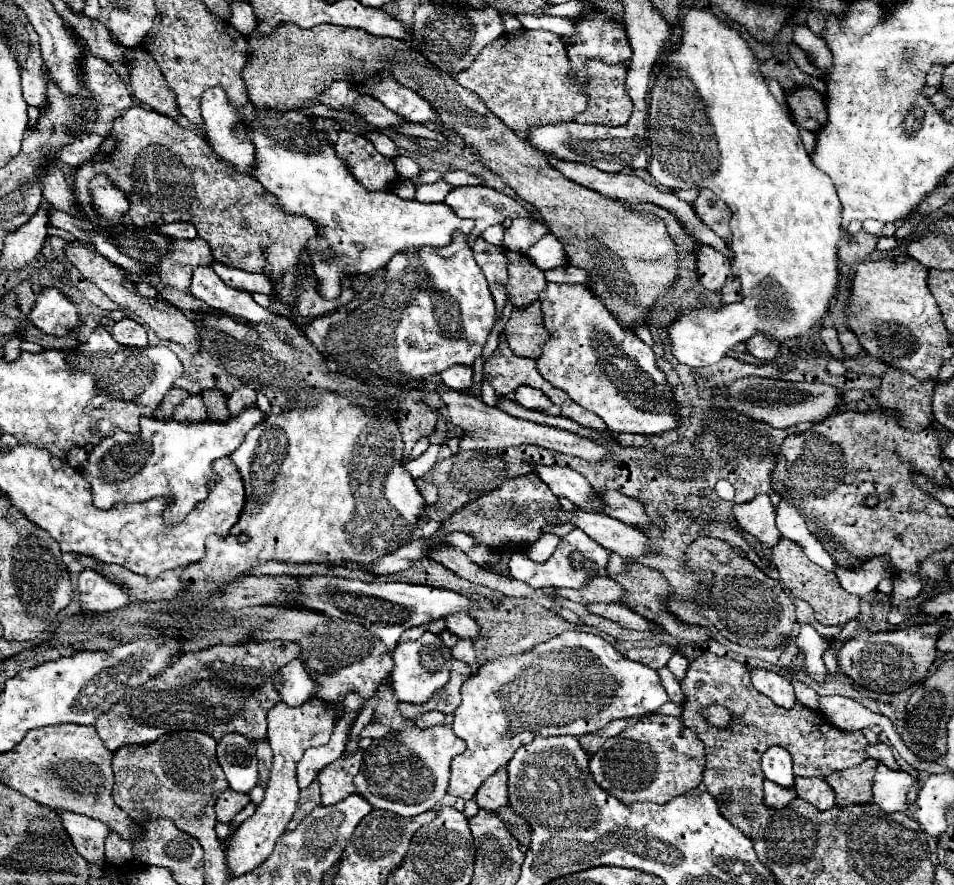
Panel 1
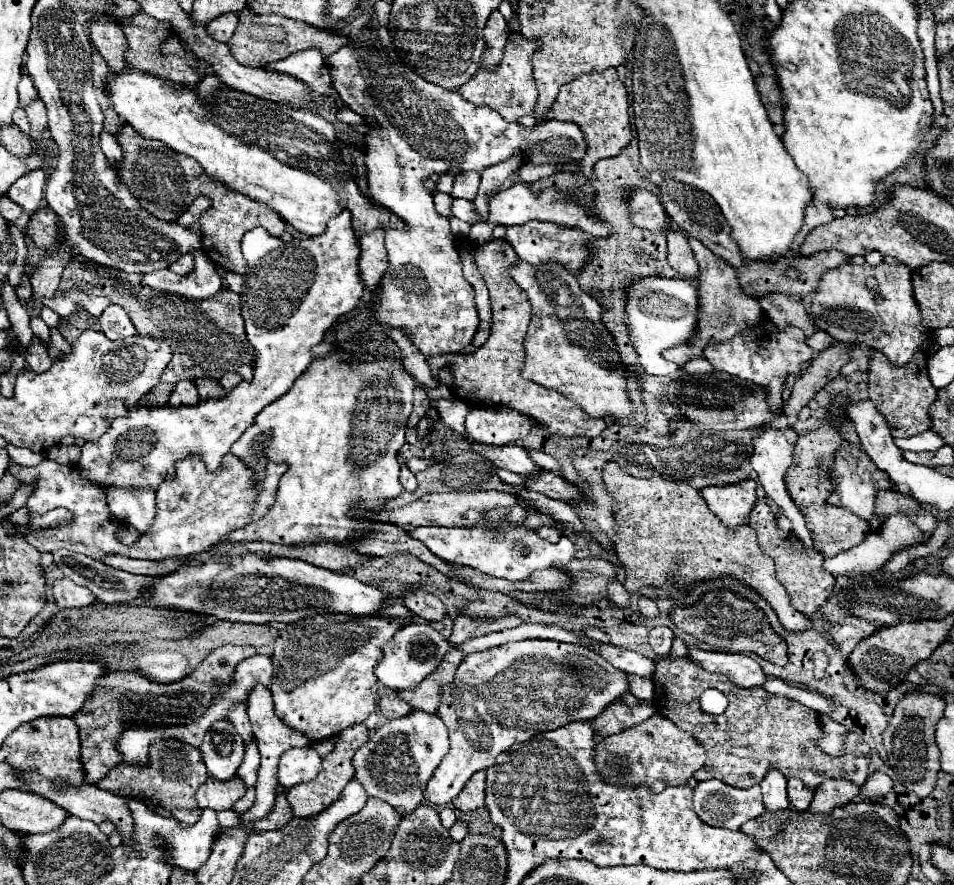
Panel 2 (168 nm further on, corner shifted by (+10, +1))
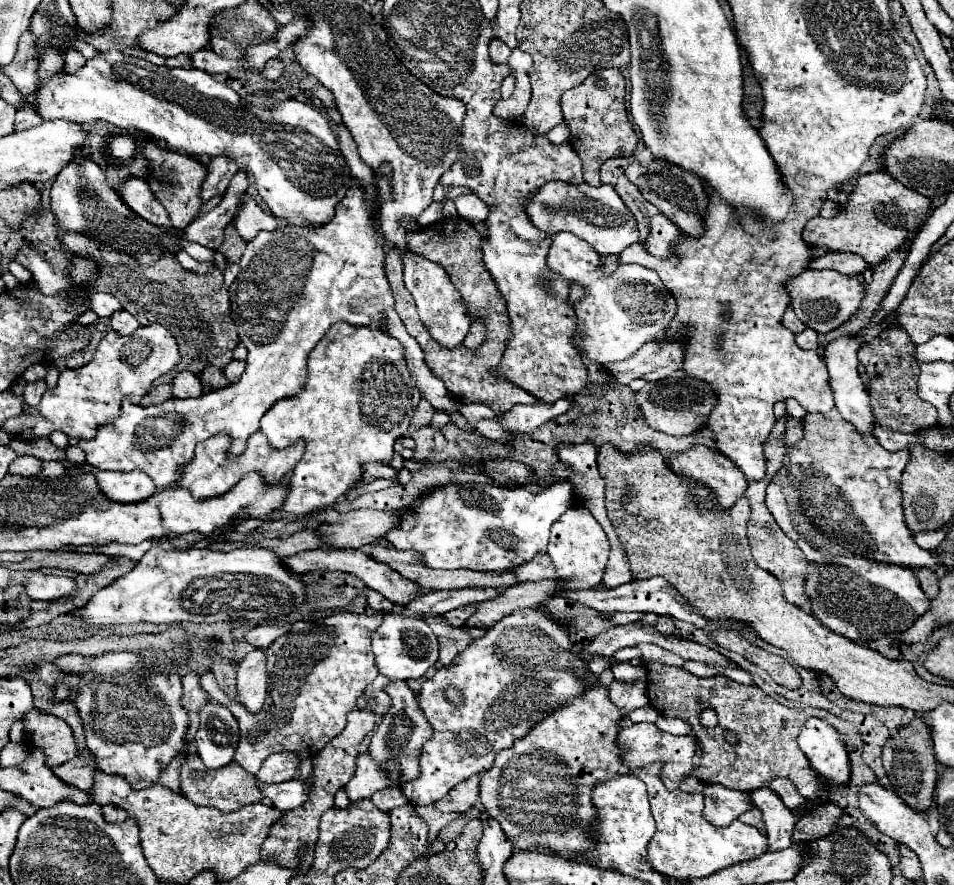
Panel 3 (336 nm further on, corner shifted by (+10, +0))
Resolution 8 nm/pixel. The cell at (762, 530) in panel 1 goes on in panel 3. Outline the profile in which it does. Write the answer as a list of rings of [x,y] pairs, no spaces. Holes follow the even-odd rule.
[[[704,445],[674,453],[668,467],[672,467],[678,475],[708,485],[716,493],[716,501],[722,507],[732,507],[734,501],[744,495],[748,485],[742,471],[730,459]]]

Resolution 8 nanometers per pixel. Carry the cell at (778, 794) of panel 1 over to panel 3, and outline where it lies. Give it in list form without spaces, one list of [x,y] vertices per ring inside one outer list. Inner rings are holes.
[[[706,785],[704,797],[704,817],[716,827],[728,827],[738,815],[752,809],[750,793],[734,791],[724,785]]]

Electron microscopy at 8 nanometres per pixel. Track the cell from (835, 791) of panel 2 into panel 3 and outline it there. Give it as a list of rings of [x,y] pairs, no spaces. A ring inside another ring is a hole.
[[[834,803],[818,805],[810,815],[806,813],[796,821],[792,841],[800,843],[800,841],[816,841],[826,837],[836,827],[840,815],[842,815],[842,809],[836,807]]]

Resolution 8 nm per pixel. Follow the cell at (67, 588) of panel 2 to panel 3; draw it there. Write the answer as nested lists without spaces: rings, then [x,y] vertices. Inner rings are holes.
[[[34,573],[34,575],[24,579],[22,587],[30,599],[54,601],[54,599],[70,595],[76,589],[76,583],[74,583],[74,579],[68,579],[68,577]]]

